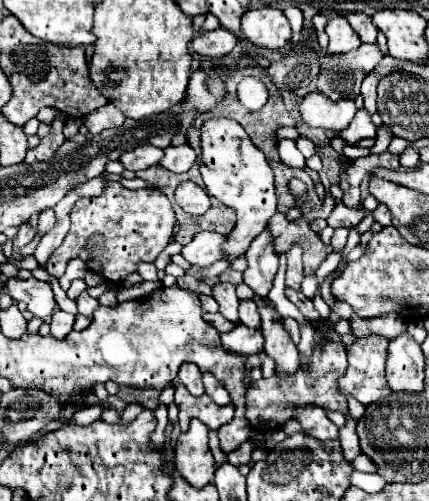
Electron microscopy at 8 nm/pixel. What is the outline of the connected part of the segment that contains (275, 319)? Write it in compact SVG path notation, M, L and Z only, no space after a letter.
M254 295L252 299L258 305L258 311L260 311L260 317L262 317L262 333L266 337L264 353L270 359L274 359L274 363L276 363L276 375L282 375L282 373L294 375L300 369L298 349L292 343L290 335L284 331L282 317L260 295Z

